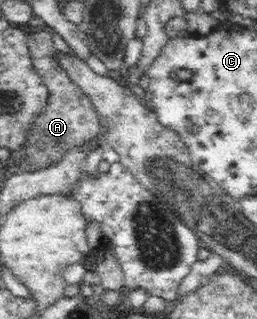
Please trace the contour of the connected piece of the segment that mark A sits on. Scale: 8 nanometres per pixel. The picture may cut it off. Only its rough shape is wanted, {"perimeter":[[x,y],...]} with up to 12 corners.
{"perimeter":[[48,30],[27,35],[49,91],[17,149],[34,173],[101,143],[89,97],[58,60]]}

